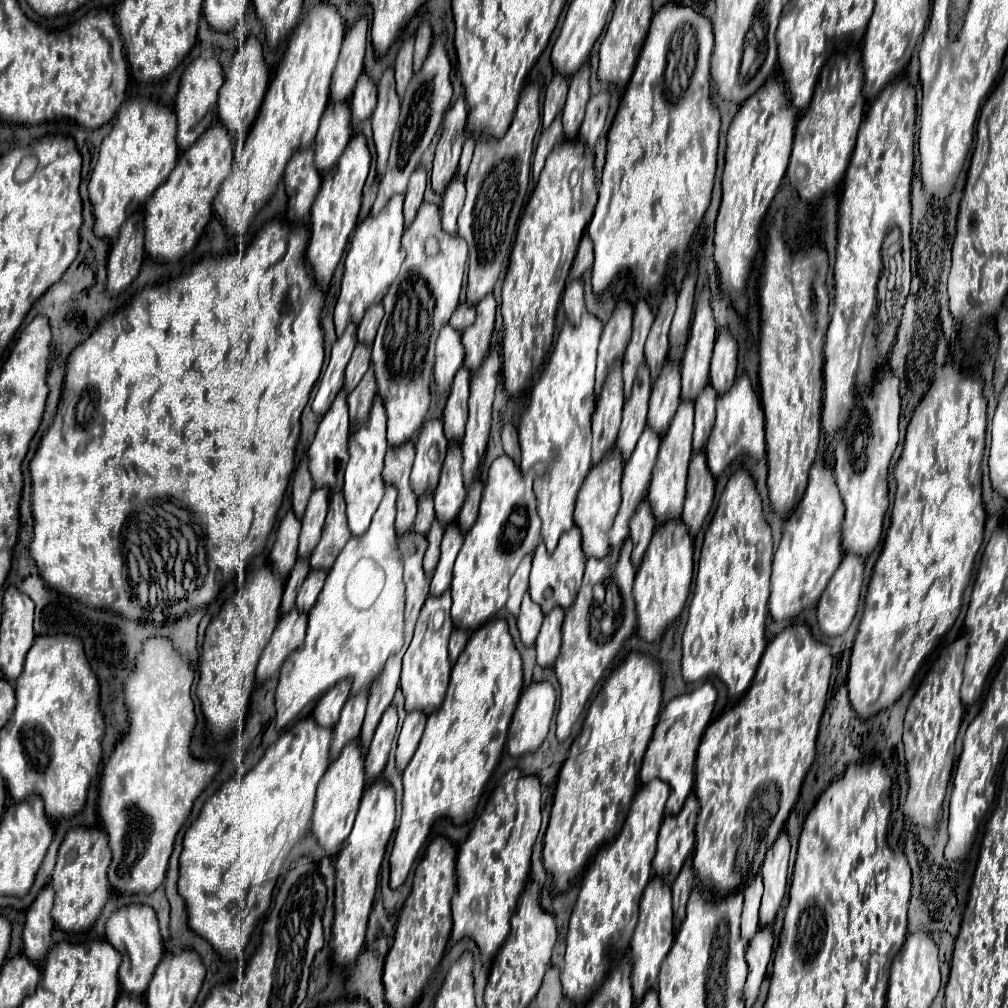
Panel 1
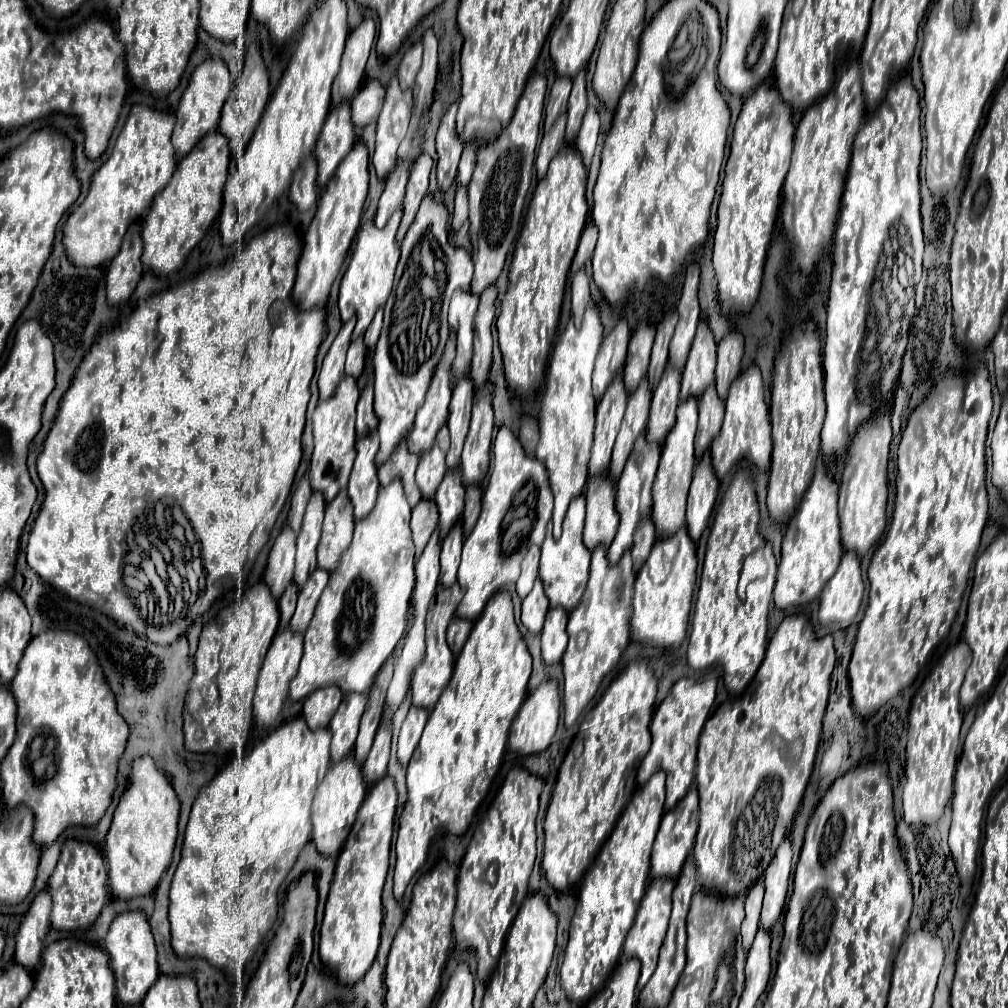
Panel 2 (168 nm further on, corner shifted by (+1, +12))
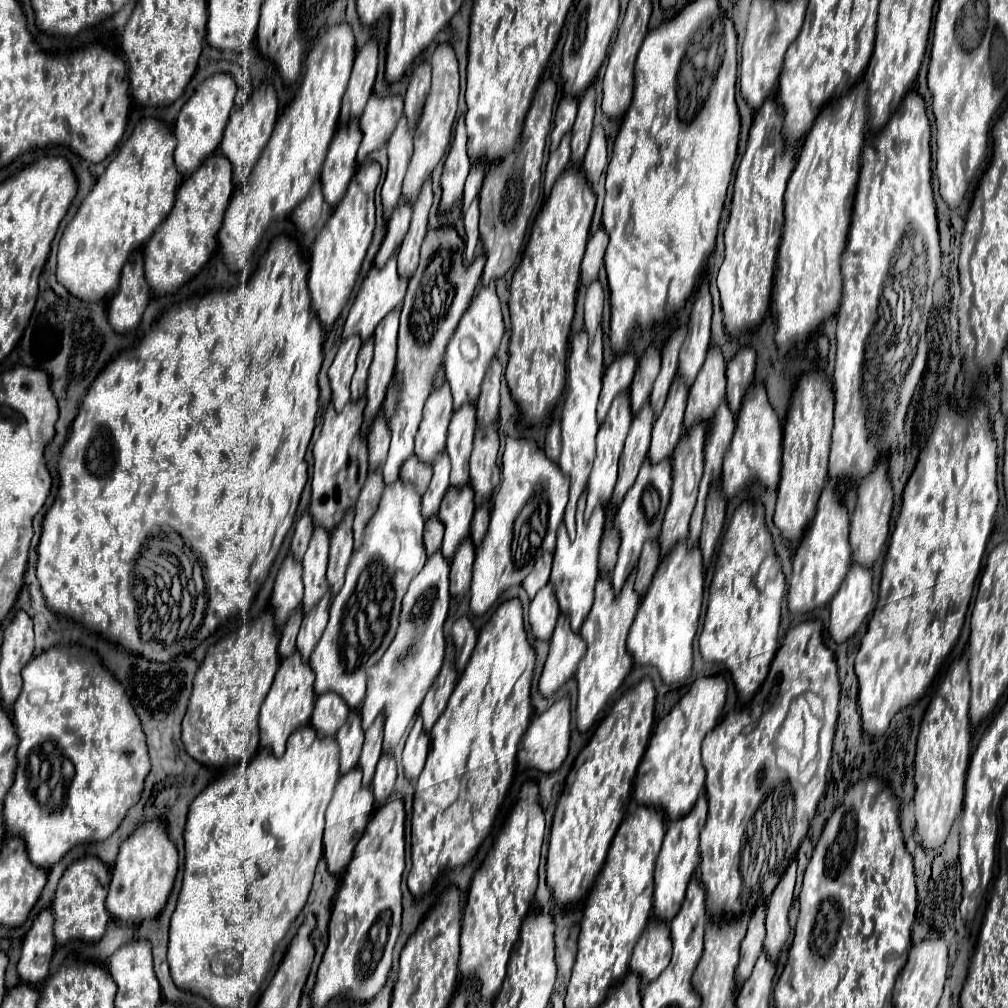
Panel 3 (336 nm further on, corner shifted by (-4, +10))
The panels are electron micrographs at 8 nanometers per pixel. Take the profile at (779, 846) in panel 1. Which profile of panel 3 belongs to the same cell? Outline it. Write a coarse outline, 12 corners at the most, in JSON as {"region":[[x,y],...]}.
{"region":[[797,861],[789,863],[767,905],[765,951],[771,959],[789,935]]}

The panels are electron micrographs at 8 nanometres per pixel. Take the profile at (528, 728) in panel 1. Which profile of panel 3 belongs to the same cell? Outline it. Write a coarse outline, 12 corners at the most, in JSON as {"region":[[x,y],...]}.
{"region":[[569,697],[535,715],[517,761],[557,771],[571,737]]}

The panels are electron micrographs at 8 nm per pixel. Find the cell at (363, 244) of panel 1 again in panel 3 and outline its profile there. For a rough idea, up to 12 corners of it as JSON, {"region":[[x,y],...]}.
{"region":[[397,255],[373,265],[345,321],[345,337],[373,335],[403,301]]}

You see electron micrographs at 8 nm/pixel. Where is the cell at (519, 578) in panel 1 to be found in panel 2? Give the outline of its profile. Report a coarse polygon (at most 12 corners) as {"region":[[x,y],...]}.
{"region":[[532,545],[522,561],[516,581],[520,599],[538,579],[540,547]]}

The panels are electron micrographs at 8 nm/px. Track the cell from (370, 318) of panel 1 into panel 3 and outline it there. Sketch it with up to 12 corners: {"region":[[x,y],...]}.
{"region":[[399,311],[373,335],[363,433],[381,409],[393,377]]}

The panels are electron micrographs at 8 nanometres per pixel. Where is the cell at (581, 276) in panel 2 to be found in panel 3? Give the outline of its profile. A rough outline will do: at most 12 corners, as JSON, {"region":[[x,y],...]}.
{"region":[[593,281],[585,295],[585,331],[593,339],[603,313],[603,289]]}

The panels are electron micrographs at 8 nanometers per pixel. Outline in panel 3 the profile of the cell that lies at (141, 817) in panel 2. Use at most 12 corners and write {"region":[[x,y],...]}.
{"region":[[165,825],[131,833],[107,909],[123,923],[167,903],[177,849]]}

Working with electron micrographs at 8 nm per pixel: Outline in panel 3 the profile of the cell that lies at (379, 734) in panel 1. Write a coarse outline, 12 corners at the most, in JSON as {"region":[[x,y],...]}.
{"region":[[383,753],[371,783],[377,805],[393,793],[395,759]]}

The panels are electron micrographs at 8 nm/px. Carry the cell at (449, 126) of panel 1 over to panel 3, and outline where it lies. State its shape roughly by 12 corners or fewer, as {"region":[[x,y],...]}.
{"region":[[463,119],[443,165],[441,215],[463,195],[471,167]]}

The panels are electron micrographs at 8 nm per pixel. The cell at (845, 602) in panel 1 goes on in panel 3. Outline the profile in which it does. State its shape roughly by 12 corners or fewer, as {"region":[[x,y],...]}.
{"region":[[853,563],[831,601],[831,637],[851,637],[873,607],[871,569]]}

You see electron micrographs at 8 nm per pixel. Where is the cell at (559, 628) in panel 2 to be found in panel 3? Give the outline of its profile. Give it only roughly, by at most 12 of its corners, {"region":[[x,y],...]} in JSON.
{"region":[[561,613],[539,679],[553,695],[577,671],[585,641]]}

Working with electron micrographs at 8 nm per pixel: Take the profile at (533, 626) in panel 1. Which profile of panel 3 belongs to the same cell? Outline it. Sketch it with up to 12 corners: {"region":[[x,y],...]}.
{"region":[[551,583],[531,601],[529,623],[537,639],[549,641],[559,605]]}

